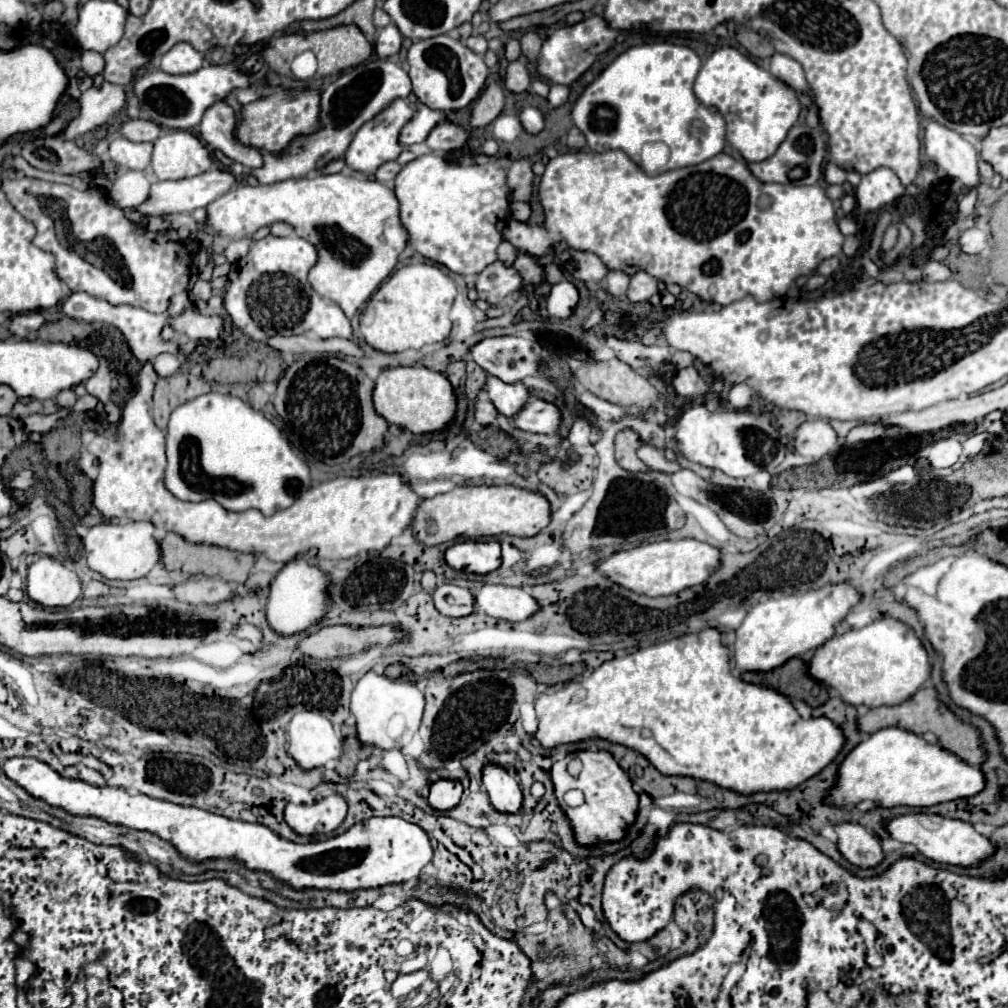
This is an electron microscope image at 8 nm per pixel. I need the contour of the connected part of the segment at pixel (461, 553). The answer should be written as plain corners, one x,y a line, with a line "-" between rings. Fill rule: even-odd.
462,541
454,543
446,551
450,567
468,573
492,573
500,567
500,543
498,541

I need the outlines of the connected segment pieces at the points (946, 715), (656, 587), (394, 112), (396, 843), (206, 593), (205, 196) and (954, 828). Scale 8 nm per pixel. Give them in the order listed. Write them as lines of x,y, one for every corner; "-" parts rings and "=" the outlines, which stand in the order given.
924,685
924,687
920,687
918,693
916,693
912,699
904,701
902,705
870,709
866,715
860,715
860,717
858,717
858,725
860,725
860,731
862,731
862,733
868,733
868,735
876,733
878,729
894,727
894,725
898,725
898,727
902,727
902,729
908,729
908,731
914,731
914,733
920,733
920,735
926,733
926,731
932,731
932,733
936,733
936,737
938,737
938,741
940,741
940,745
942,745
944,749
956,753
956,755
962,757
966,763
978,767
978,765
982,765
982,763
988,759
988,755
986,755
986,751
984,751
984,747
982,747
980,731
978,731
974,725
962,721
962,719
960,719
958,715
954,715
952,711
948,711
948,707
938,699
938,691
936,691
934,685
=
678,539
678,541
654,541
646,543
628,551
612,553
606,559
600,559
596,567
616,585
622,585
628,591
636,591
638,595
648,597
662,597
662,595
676,595
682,589
694,587
704,583
714,569
720,565
718,549
696,539
=
394,99
384,111
380,111
374,119
370,119
368,123
364,123
360,127
360,131
356,133
354,141
350,143
350,147
344,155
346,165
352,171
358,171
362,175
372,175
382,163
398,159
398,155
402,153
402,145
398,143
398,133
412,115
414,115
414,109
410,107
410,103
406,99
=
36,757
8,759
4,761
2,769
12,781
22,785
34,797
44,799
54,807
62,807
72,815
92,815
108,823
150,831
170,841
190,861
236,857
246,867
272,873
276,879
296,889
314,887
332,891
354,891
382,887
388,883
406,883
414,879
434,857
428,833
420,825
410,823
402,817
370,817
352,825
342,835
328,837
324,841
294,843
258,823
228,819
198,807
154,799
144,793
130,795
130,791
124,787
98,787
82,779
64,777
=
190,581
176,587
176,597
186,603
220,603
232,597
236,589
224,581
=
210,169
202,175
190,177
190,179
180,179
180,181
158,181
152,185
148,199
138,207
144,215
164,215
164,213
192,213
198,207
206,207
208,203
216,201
224,193
228,193
236,183
236,177
228,171
222,169
=
910,813
910,815
898,815
890,817
884,821
884,829
890,833
892,839
900,843
910,843
916,845
916,849
936,861
936,863
948,863
948,865
962,865
962,867
972,867
984,861
994,853
994,845
980,833
972,829
970,823
958,821
958,819
948,819
942,815
928,815
928,813

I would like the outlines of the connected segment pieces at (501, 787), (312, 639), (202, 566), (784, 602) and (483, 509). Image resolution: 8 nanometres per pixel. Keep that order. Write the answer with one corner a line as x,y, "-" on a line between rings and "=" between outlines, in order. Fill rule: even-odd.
486,763
482,783
490,795
490,803
500,813
516,813
522,807
522,793
516,779
500,765
=
336,625
318,629
318,633
304,637
298,651
314,659
332,659
362,651
366,647
386,647
398,639
402,639
402,631
392,625
362,629
=
166,533
164,541
160,543
162,545
162,561
166,565
166,569
172,569
172,571
184,571
184,573
204,573
204,575
220,575
224,577
226,581
230,583
238,583
238,585
244,585
248,575
250,575
250,569
254,567
258,555
254,553
240,553
240,551
232,551
232,549
226,549
226,547
218,547
218,545
198,545
198,543
190,543
186,541
184,537
176,535
176,533
=
850,581
828,583
806,593
768,599
750,609
736,629
734,663
740,671
770,671
788,659
804,655
808,649
824,645
836,635
836,627
848,617
850,609
862,601
864,593
=
458,485
448,493
424,499
416,511
412,533
424,545
438,545
452,541
456,537
488,537
488,535
516,535
516,537
534,537
546,529
552,521
550,501
538,491
526,491
514,485
498,487
476,487
476,485
-
428,521
436,521
436,535
426,535
424,527

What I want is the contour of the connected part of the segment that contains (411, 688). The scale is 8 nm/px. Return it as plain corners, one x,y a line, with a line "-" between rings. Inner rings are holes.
368,671
354,687
350,711
358,719
356,723
358,739
364,745
376,745
382,749
400,749
416,735
420,727
424,711
424,693
412,681
390,679
382,673

